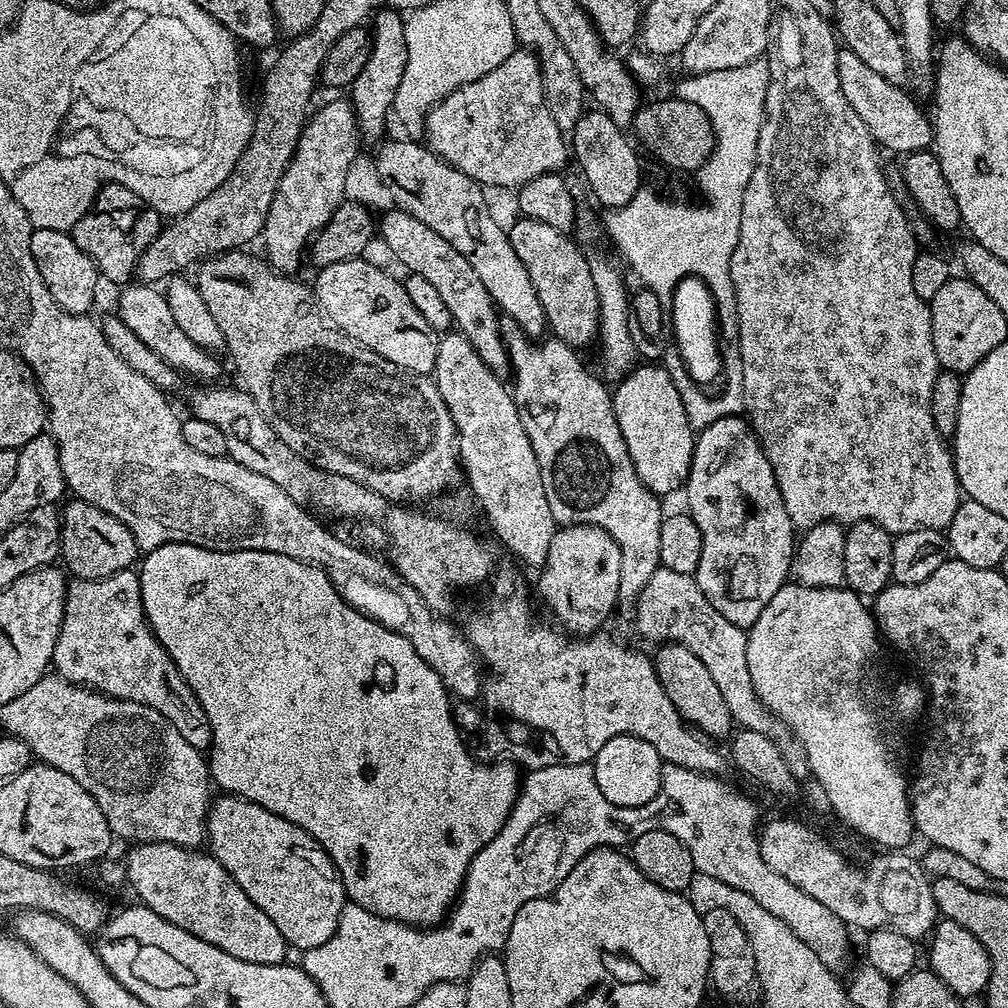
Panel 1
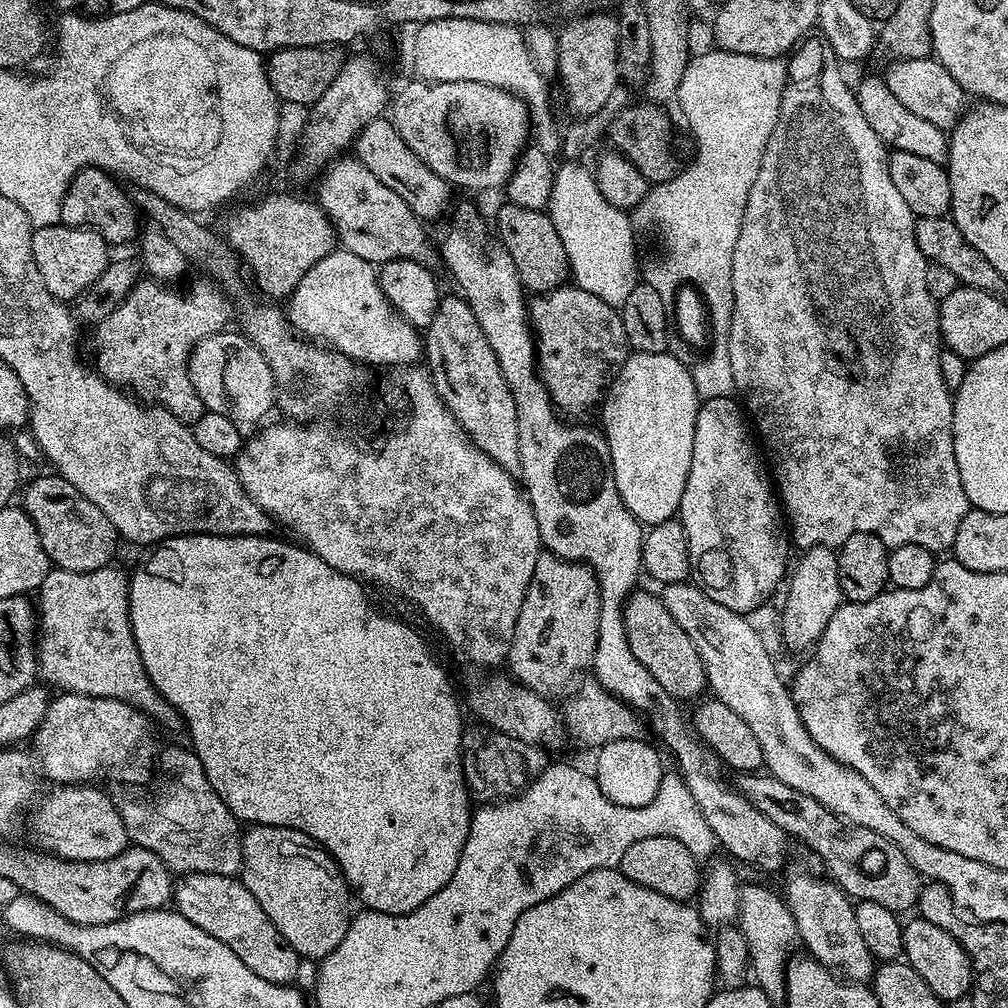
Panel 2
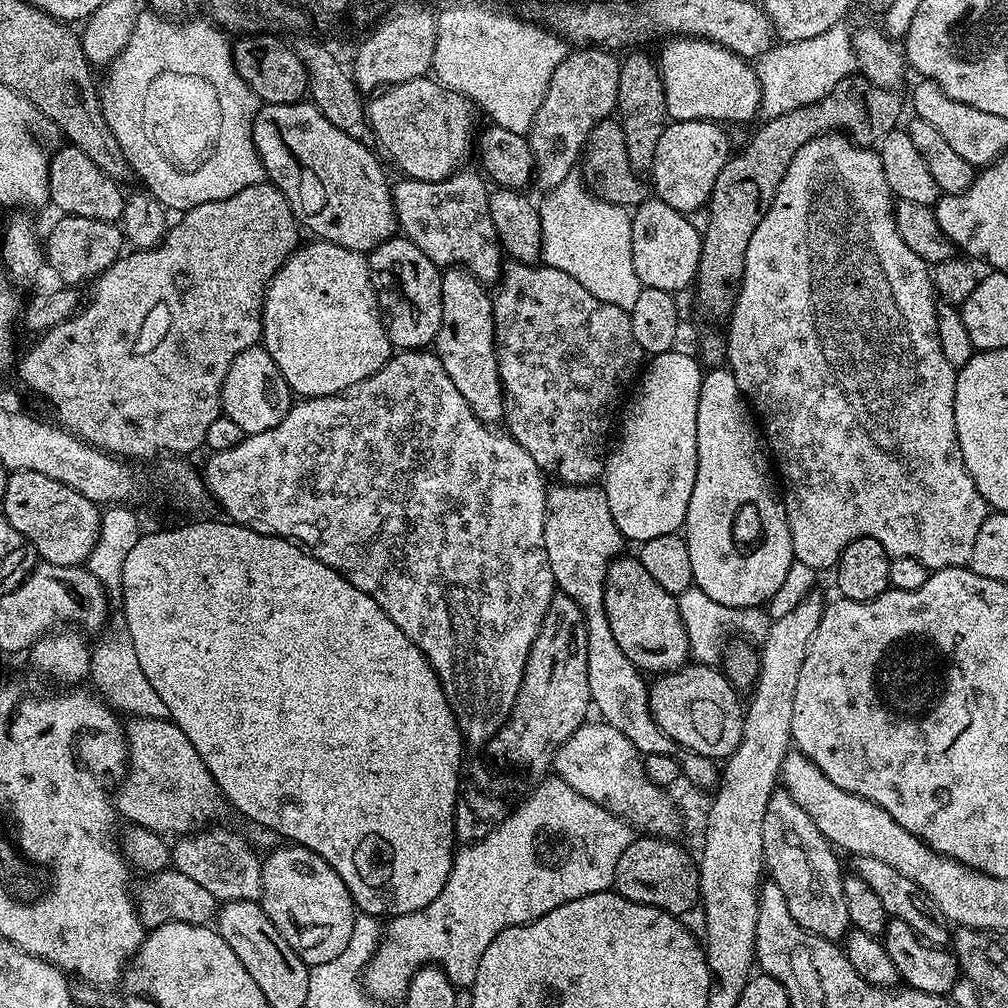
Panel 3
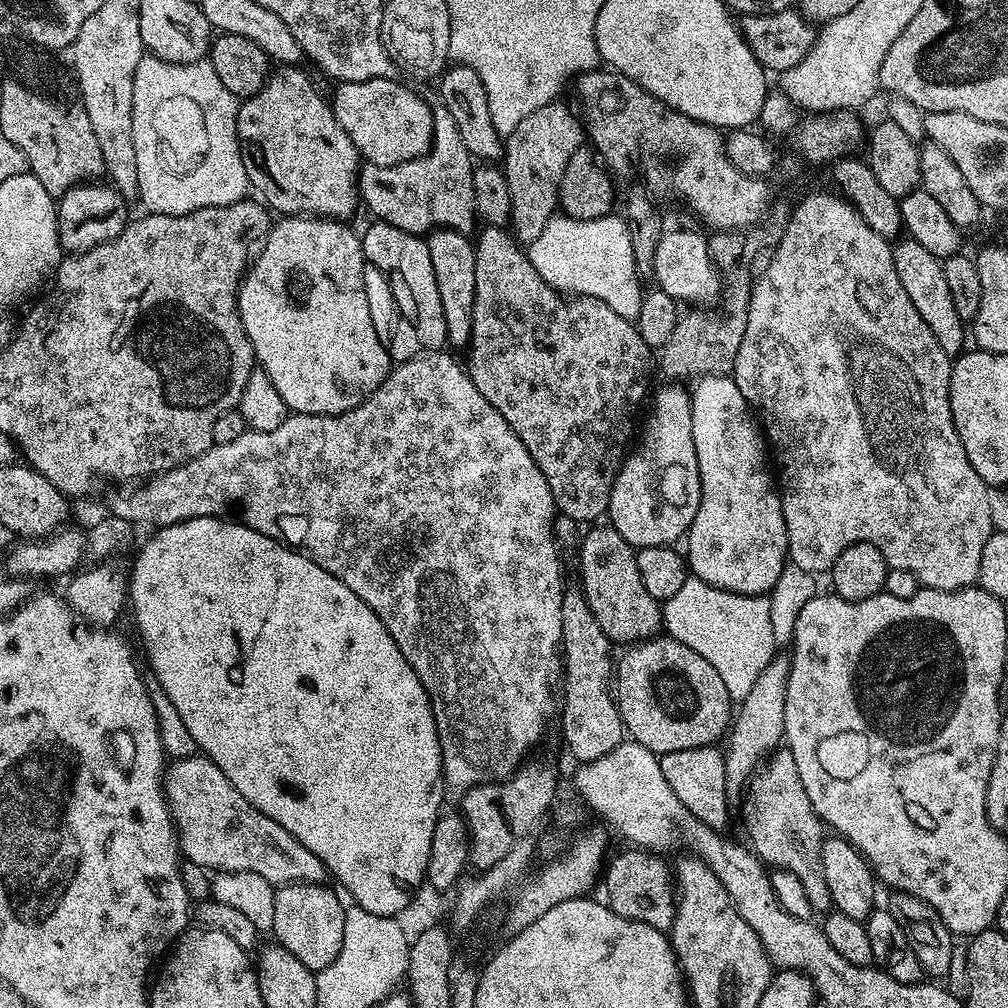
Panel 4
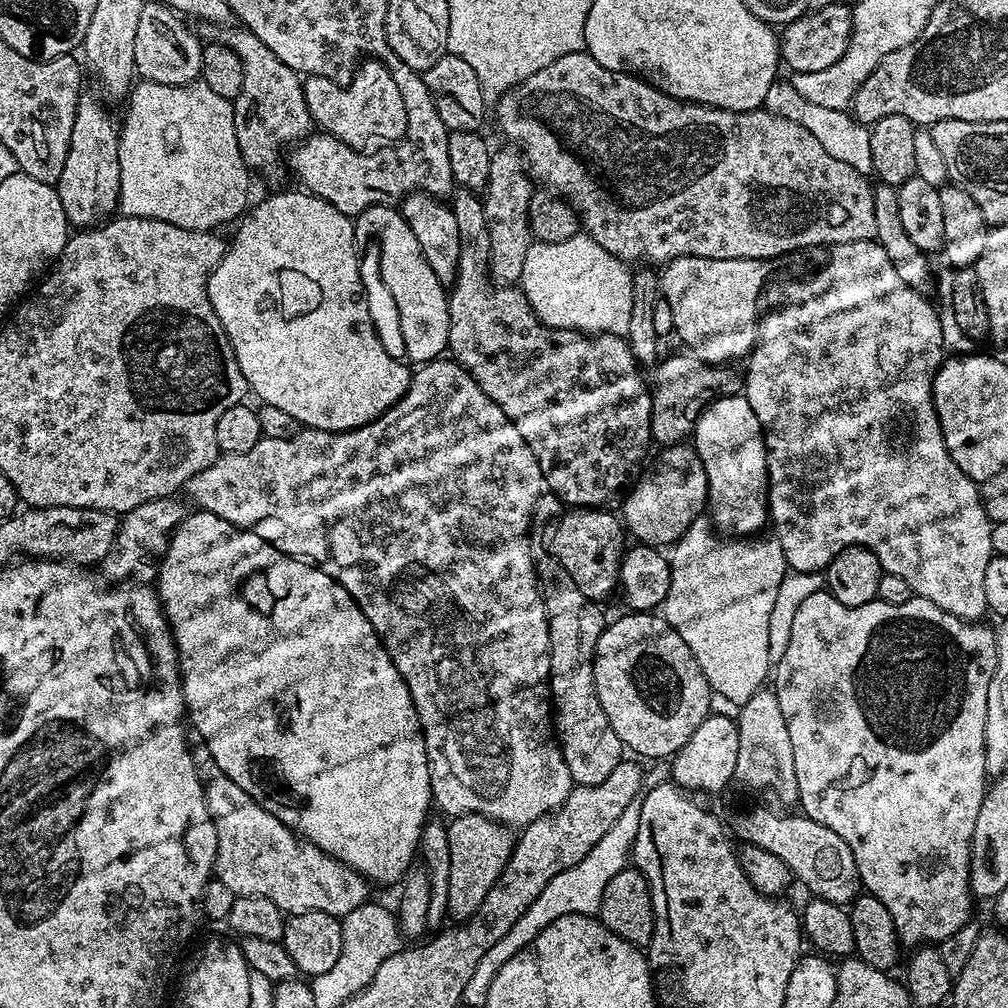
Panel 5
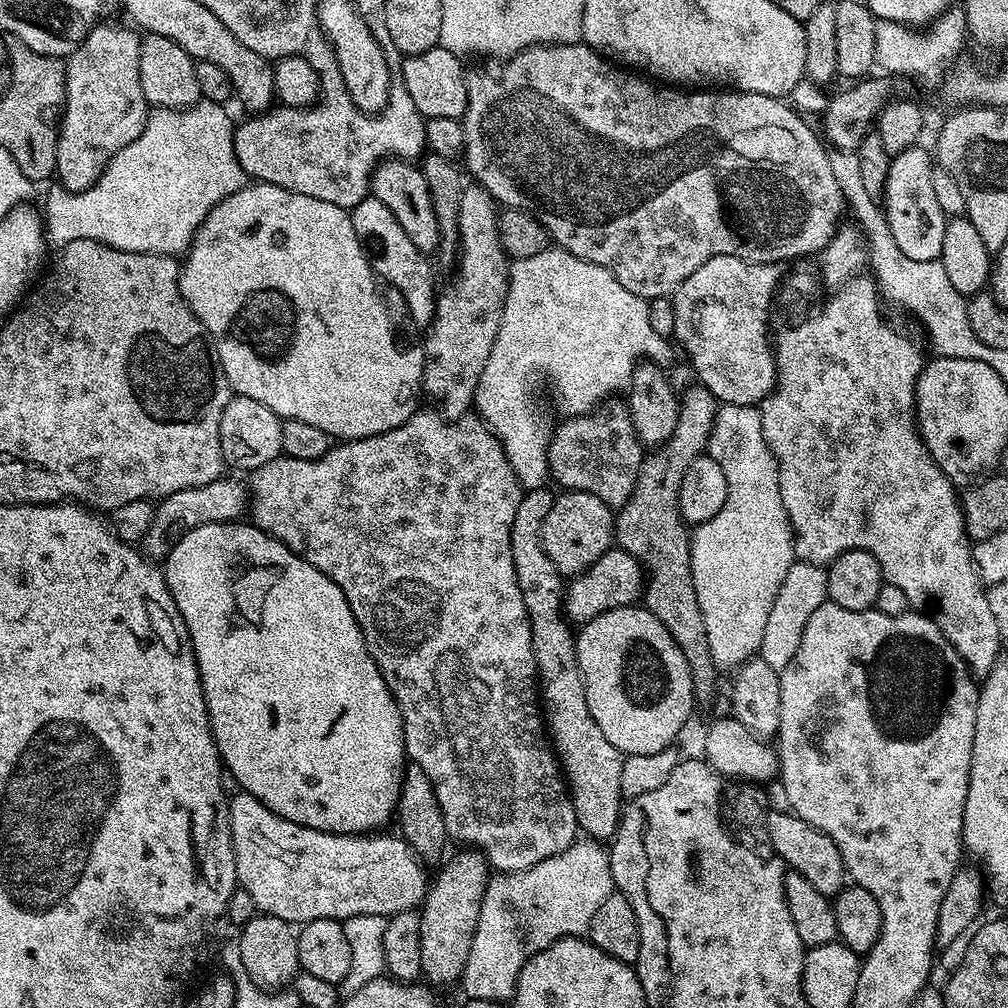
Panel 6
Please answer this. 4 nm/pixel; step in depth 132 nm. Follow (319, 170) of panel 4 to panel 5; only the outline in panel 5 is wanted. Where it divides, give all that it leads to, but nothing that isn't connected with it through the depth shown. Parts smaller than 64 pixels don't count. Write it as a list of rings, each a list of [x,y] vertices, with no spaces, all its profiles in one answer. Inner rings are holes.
[[[203,25],[198,35],[201,41],[215,42],[234,50],[242,62],[244,77],[242,90],[232,105],[234,110],[234,134],[238,134],[238,150],[249,169],[260,172],[276,172],[280,168],[280,151],[284,144],[295,145],[313,131],[310,110],[306,110],[304,82],[296,72],[266,42],[261,42],[250,29],[243,26]]]

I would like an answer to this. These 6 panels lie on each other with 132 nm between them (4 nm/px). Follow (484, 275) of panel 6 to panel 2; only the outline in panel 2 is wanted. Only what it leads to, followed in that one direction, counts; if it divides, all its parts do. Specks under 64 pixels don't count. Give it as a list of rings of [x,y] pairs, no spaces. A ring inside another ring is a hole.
[[[593,10],[581,14],[568,22],[564,29],[559,29],[558,66],[556,76],[560,88],[564,91],[564,104],[579,118],[602,110],[607,99],[621,83],[618,70],[618,19],[615,15],[607,16],[604,12]]]

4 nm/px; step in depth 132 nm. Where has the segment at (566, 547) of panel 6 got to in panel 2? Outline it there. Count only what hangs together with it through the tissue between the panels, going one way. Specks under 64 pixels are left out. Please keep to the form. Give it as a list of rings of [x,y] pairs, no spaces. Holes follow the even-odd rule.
[[[637,590],[624,603],[624,621],[626,622],[626,638],[630,642],[630,650],[634,658],[654,674],[654,679],[662,685],[662,690],[670,694],[678,702],[695,701],[705,695],[708,679],[702,658],[690,642],[690,634],[674,622],[674,614],[666,610],[663,599],[652,592]]]

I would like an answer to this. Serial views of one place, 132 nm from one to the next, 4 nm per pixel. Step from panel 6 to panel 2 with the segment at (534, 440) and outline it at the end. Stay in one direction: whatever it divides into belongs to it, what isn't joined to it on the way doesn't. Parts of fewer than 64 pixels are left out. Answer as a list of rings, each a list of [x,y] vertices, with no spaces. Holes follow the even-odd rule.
[[[564,160],[563,163],[554,171],[554,182],[550,190],[550,202],[546,209],[548,217],[551,218],[554,224],[554,230],[558,232],[558,238],[562,238],[562,250],[566,250],[566,258],[568,259],[568,270],[570,273],[570,280],[573,285],[582,290],[586,290],[586,294],[594,294],[594,298],[602,298],[602,302],[606,302],[612,308],[617,310],[624,307],[626,298],[630,298],[630,290],[634,290],[634,286],[638,283],[638,276],[636,276],[636,236],[632,233],[632,224],[628,221],[629,213],[617,206],[612,206],[610,202],[602,196],[602,191],[596,185],[596,177],[593,169],[585,165],[586,163],[579,160]]]

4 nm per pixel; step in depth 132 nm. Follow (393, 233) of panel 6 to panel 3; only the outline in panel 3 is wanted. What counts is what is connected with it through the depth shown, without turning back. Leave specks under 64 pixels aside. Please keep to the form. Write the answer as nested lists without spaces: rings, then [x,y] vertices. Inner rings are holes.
[[[403,234],[382,242],[373,252],[367,253],[366,259],[393,349],[427,349],[435,341],[442,322],[441,269]]]

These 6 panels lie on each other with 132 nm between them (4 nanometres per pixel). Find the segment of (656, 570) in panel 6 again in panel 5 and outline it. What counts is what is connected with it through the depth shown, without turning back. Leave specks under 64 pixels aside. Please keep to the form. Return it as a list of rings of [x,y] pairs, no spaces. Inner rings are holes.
[[[683,355],[668,356],[665,360],[663,357],[654,368],[654,371],[656,371],[656,384],[654,380],[654,387],[651,389],[652,439],[657,445],[660,443],[660,446],[685,443],[695,433],[698,418],[713,400],[717,400],[719,396],[735,396],[742,388],[742,376],[739,371],[735,372],[735,367],[707,364],[705,360],[700,360],[697,356]]]

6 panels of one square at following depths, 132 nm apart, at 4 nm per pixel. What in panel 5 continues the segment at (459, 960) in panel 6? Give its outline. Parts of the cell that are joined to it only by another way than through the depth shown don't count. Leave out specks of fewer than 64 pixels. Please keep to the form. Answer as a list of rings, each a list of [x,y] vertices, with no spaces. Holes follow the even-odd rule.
[[[478,814],[453,816],[447,821],[450,838],[450,886],[448,887],[448,916],[456,922],[471,918],[474,910],[482,906],[486,894],[498,882],[502,870],[508,865],[514,847],[514,832],[507,824],[500,824]]]

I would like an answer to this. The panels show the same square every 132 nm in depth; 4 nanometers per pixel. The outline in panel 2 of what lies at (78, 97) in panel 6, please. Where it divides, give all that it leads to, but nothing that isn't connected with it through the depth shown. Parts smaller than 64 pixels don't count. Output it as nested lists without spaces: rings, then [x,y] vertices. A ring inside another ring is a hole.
[[[51,224],[38,228],[32,234],[32,253],[38,266],[38,274],[42,274],[42,282],[46,290],[56,300],[75,301],[77,296],[106,270],[110,262],[110,245],[92,228],[75,228],[65,224]]]

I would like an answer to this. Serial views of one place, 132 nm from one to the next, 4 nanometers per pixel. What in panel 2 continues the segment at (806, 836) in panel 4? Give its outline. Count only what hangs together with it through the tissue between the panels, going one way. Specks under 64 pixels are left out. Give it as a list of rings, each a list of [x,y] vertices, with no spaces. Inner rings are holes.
[[[796,872],[782,888],[788,909],[796,923],[796,935],[801,945],[805,944],[807,955],[820,964],[825,964],[837,976],[853,982],[868,982],[876,970],[866,941],[858,934],[858,922],[854,919],[856,909],[853,901],[831,879],[819,880],[808,872]]]

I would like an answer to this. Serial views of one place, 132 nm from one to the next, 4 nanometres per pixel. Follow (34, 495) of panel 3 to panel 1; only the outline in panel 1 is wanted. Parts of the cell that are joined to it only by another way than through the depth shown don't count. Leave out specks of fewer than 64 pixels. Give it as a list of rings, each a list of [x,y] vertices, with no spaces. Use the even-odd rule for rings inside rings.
[[[72,498],[60,512],[58,556],[61,561],[64,559],[63,567],[75,579],[101,580],[115,572],[129,571],[133,567],[132,563],[142,556],[142,550],[134,534],[130,534],[121,520],[106,514],[106,510],[98,510],[98,506],[90,502]]]

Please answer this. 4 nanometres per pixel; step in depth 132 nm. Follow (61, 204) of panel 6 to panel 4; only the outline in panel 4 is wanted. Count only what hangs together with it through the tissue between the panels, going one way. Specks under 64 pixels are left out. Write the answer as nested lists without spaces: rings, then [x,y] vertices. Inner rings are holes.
[[[151,54],[143,56],[138,62],[138,70],[134,70],[134,130],[132,133],[134,134],[134,158],[138,158],[138,190],[140,191],[138,200],[139,203],[144,203],[143,211],[145,213],[185,216],[194,210],[202,210],[210,206],[230,206],[249,195],[250,185],[246,166],[242,162],[240,144],[236,140],[236,119],[239,109],[238,97],[230,94],[230,90],[226,90],[226,86],[222,86],[211,59],[195,60],[189,64],[175,64]]]

